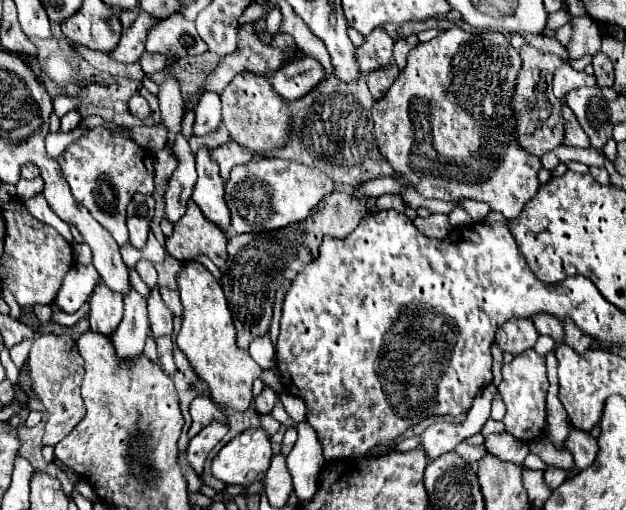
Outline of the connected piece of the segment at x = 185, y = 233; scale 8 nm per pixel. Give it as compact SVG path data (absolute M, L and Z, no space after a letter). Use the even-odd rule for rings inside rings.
M189 200L185 216L179 222L175 222L173 234L165 240L165 250L171 258L179 262L205 254L213 260L217 268L223 268L227 262L225 244L225 234L221 234L217 226L209 226L201 210L197 210L197 204Z

